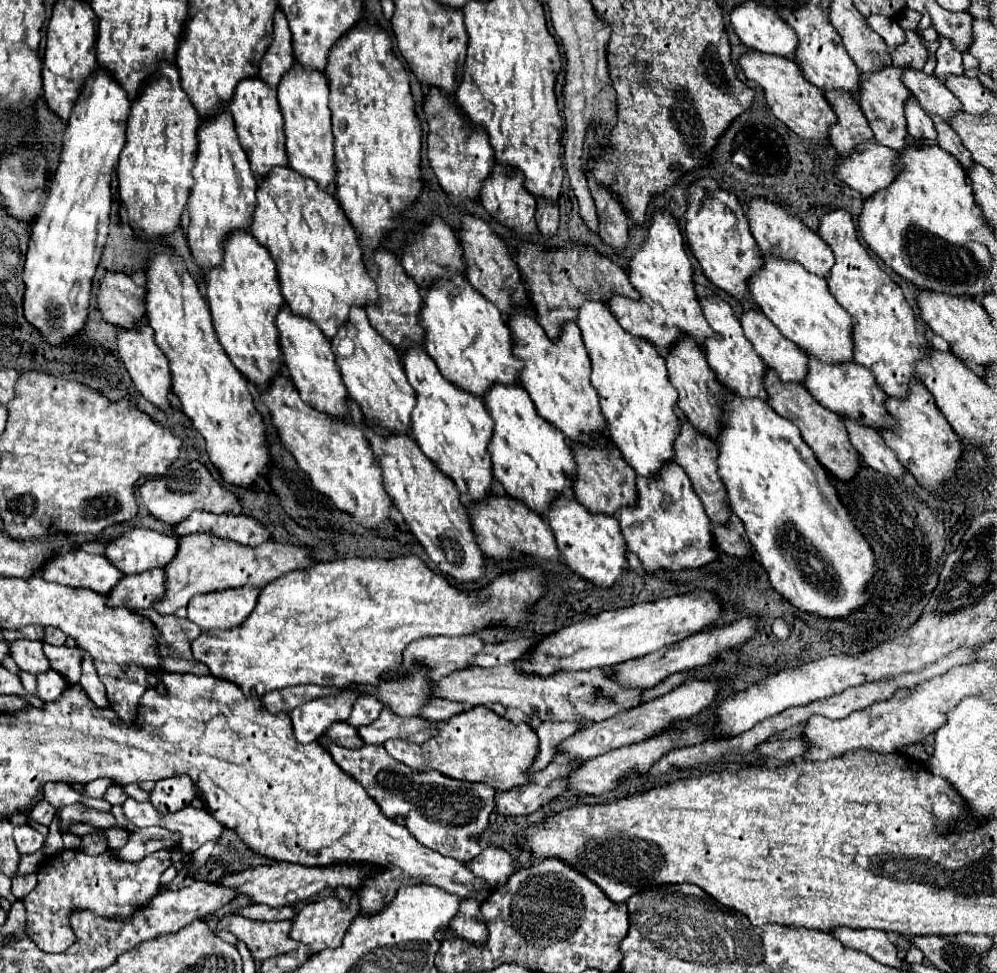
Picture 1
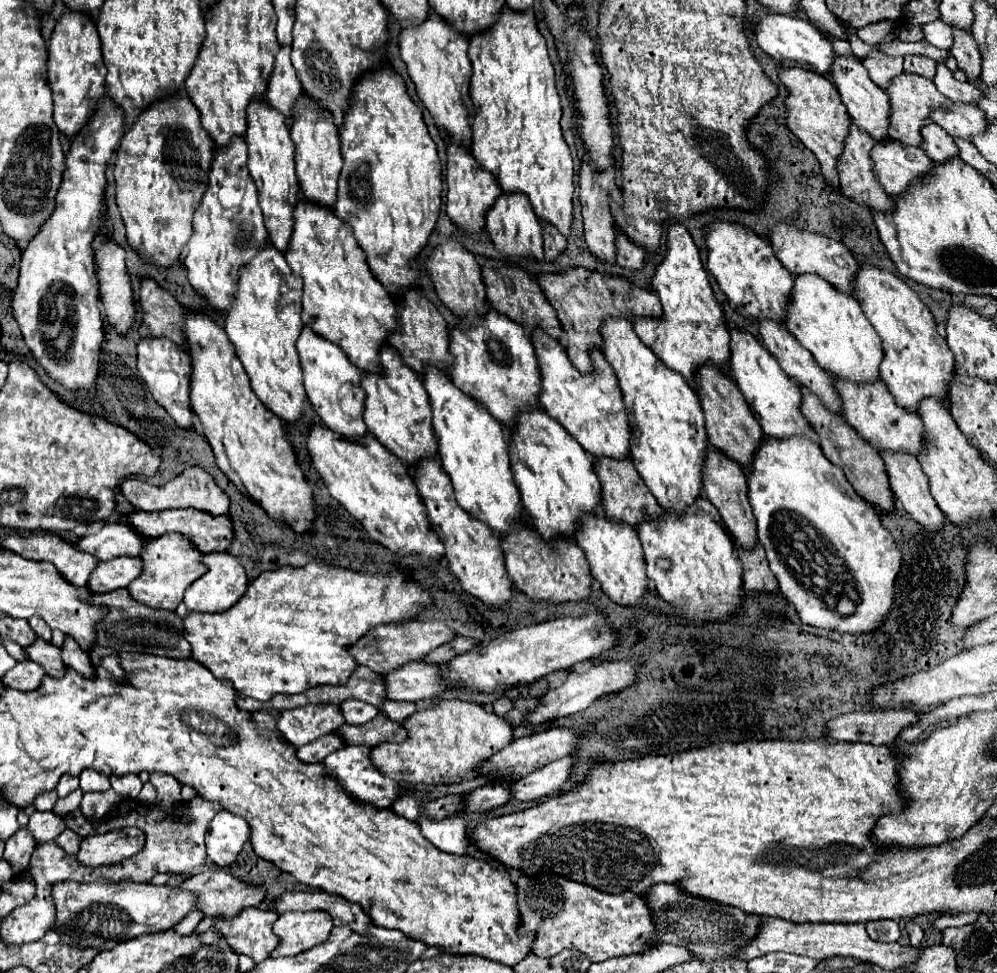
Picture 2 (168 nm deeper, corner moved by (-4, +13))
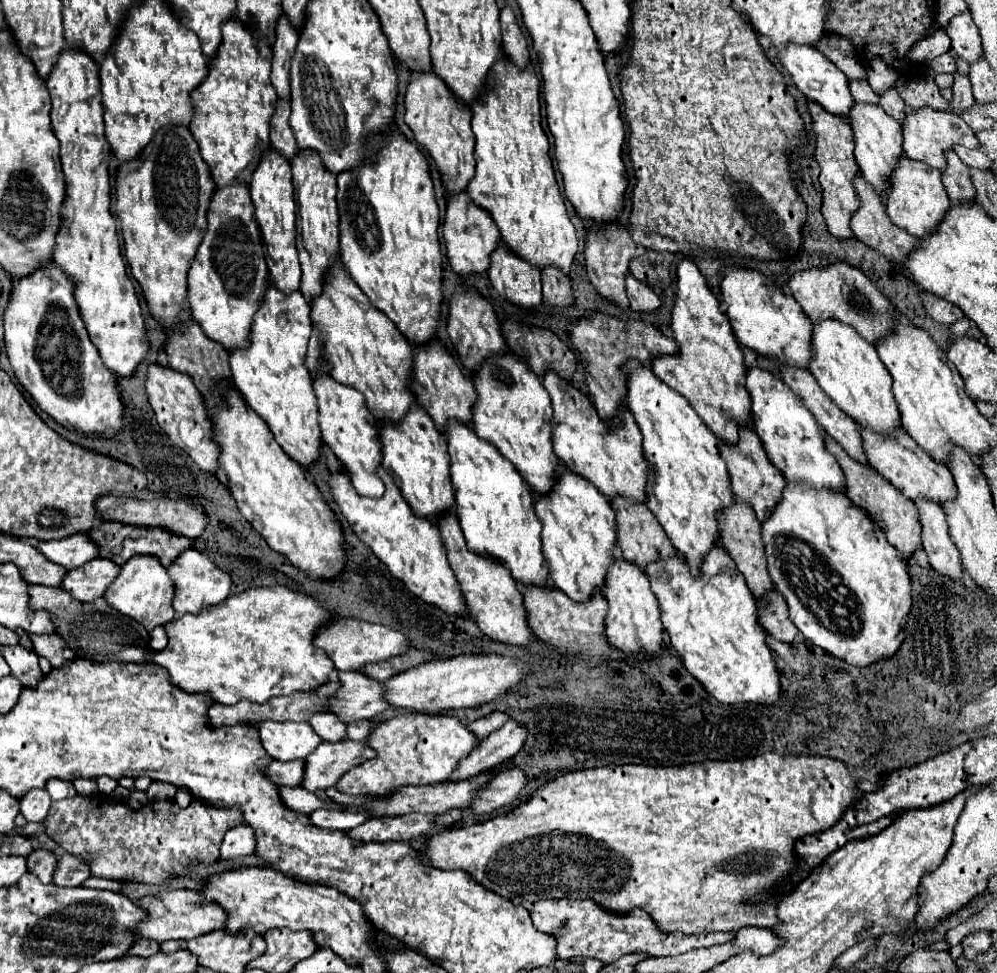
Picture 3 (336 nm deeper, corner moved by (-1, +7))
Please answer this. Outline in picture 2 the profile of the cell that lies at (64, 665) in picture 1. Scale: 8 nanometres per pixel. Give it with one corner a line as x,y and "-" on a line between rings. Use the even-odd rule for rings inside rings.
37,638
31,646
27,646
27,648
23,648
23,650
25,650
25,656
27,656
31,662
39,664
39,666
45,670
47,676
53,676
53,678
61,678
61,676
63,676
63,672
65,672
67,666
63,664
61,652
59,652
57,646
51,646
49,642

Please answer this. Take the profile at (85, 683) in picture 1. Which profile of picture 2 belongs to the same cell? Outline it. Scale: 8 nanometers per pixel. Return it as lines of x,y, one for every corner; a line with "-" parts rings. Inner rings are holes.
65,636
65,642
61,644
61,660
67,664
67,666
71,666
71,668
75,668
77,672
81,672
83,676
87,674
93,674
93,668
89,668
89,656
87,656
87,652
83,652
81,648
79,648
79,644
71,638
71,636

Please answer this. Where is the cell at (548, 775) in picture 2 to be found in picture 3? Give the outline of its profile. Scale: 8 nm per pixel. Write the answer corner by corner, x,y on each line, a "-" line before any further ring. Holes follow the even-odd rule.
510,768
510,770
496,774
492,778
492,782
488,782
486,790
482,790
476,796
472,810
476,814
492,814
494,810
498,810
502,806
510,806
512,802
516,802
520,798
528,780
530,778
520,768

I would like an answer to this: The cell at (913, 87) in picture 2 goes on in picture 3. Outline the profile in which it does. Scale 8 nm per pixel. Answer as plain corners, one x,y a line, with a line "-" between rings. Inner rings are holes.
924,106
922,110
906,110
906,118
902,120
902,134
904,134
904,154
912,160
922,160
930,164
932,168
944,170
946,160
944,160
944,150
952,148
954,144
964,144
968,148
980,146
972,128
954,112
940,112
940,110
930,110
930,106

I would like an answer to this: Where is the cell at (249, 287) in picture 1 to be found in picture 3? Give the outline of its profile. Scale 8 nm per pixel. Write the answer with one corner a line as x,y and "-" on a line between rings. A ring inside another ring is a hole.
268,284
260,308
254,314
248,346
230,350
230,372
236,390
242,394
246,404
266,420
282,450
302,466
310,466
318,458
322,444
322,432
316,420
316,396
310,372
306,370
306,350
312,334
308,316
310,306
300,290
284,294
274,284

